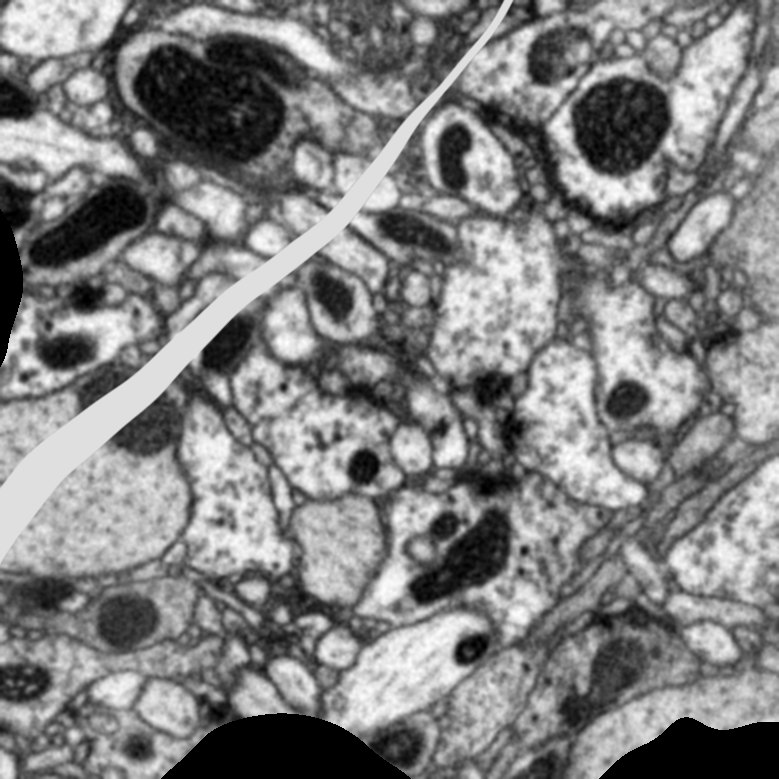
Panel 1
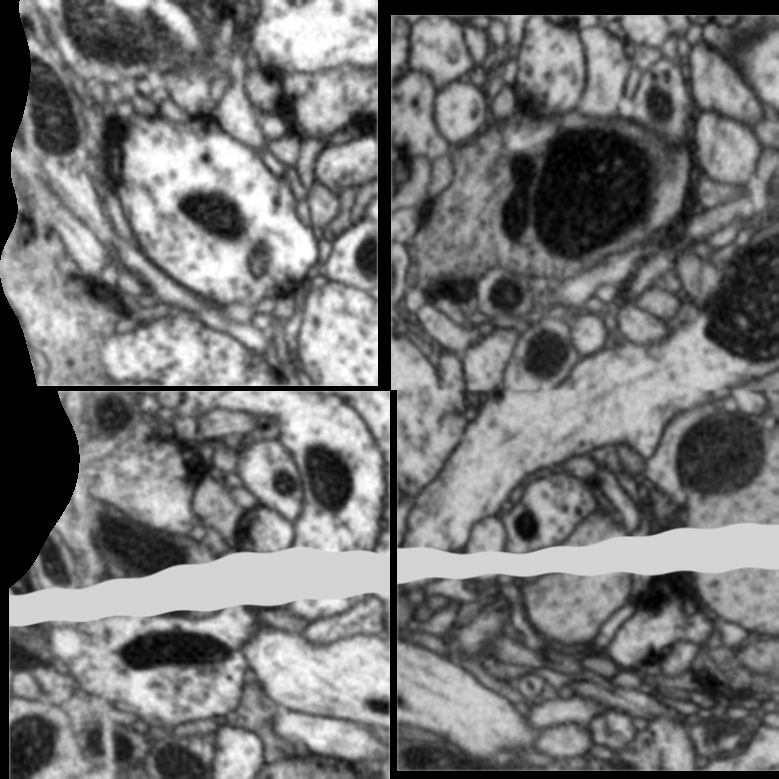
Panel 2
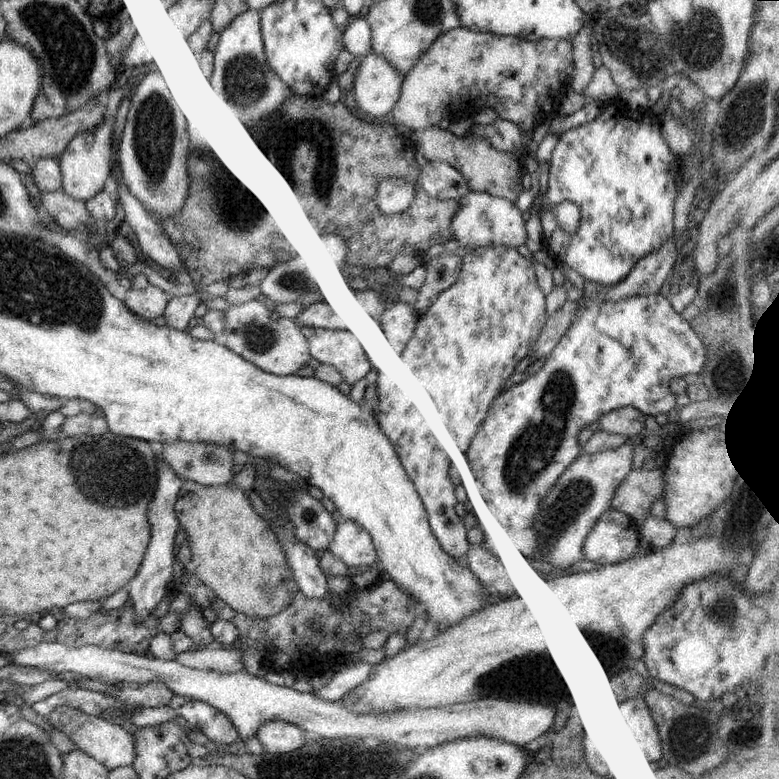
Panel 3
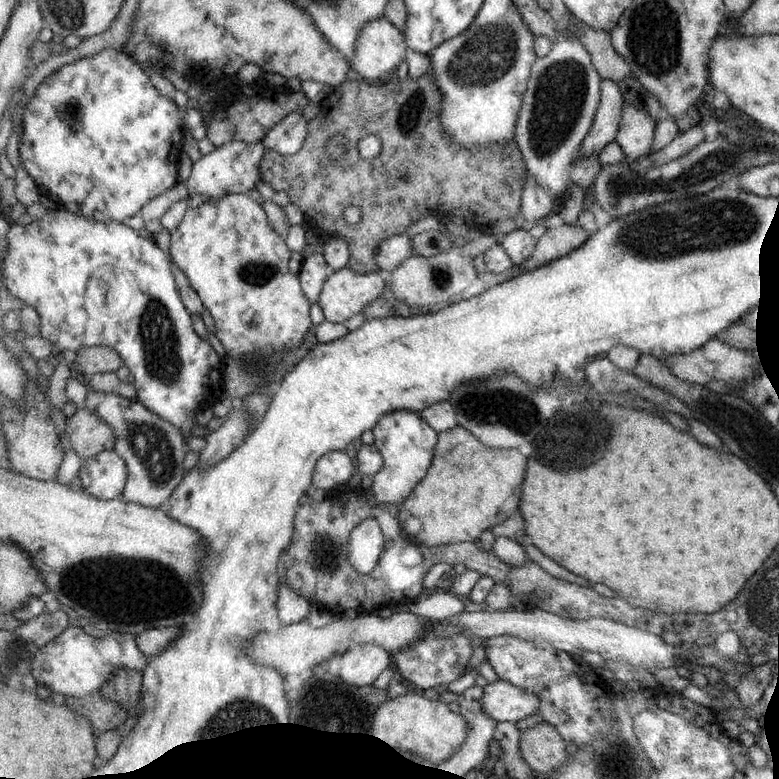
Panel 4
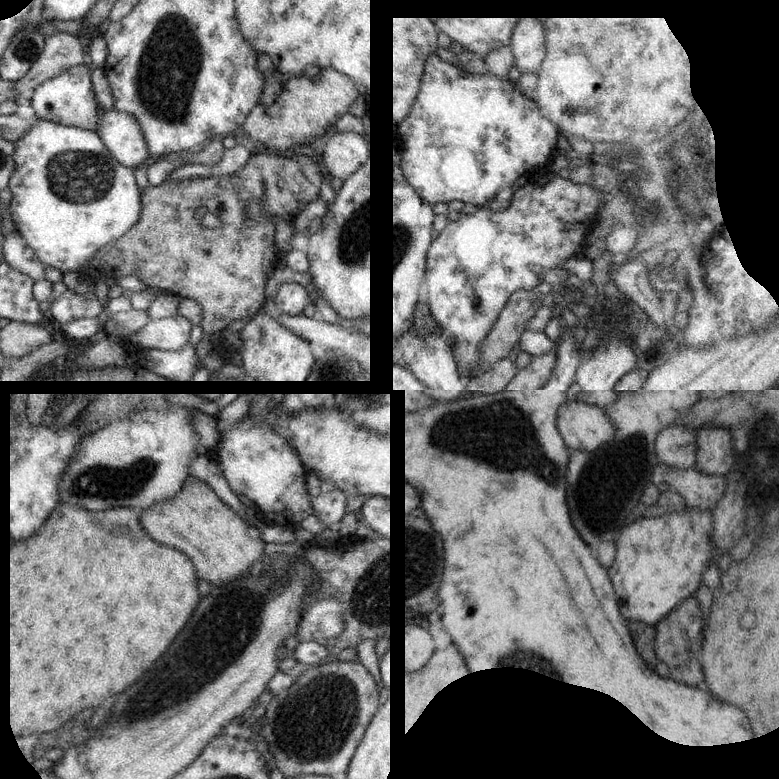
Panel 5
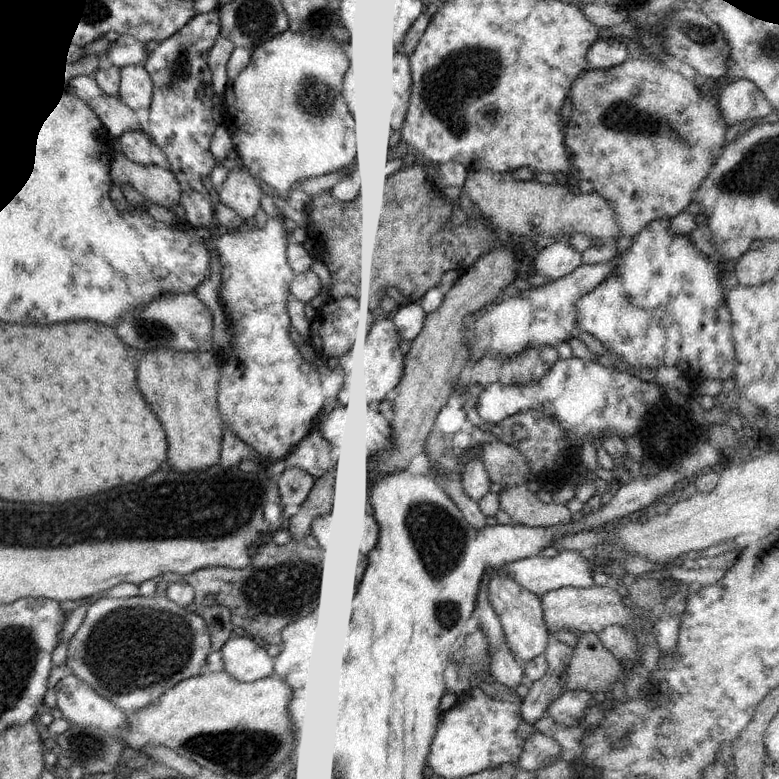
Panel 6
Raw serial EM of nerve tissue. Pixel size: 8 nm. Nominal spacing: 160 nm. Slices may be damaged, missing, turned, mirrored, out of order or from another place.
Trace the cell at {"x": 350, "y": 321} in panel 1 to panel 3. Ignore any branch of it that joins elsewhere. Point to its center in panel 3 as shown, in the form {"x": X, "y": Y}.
{"x": 273, "y": 344}

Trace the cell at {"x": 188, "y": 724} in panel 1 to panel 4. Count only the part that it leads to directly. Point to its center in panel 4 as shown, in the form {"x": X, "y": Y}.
{"x": 542, "y": 748}

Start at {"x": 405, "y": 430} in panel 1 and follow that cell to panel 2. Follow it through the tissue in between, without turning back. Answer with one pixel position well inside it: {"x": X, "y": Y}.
{"x": 488, "y": 539}

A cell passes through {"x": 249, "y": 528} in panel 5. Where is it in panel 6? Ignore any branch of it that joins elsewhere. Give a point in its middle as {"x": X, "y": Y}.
{"x": 181, "y": 389}

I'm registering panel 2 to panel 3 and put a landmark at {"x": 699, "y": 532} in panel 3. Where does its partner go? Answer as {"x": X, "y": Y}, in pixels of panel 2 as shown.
{"x": 179, "y": 543}

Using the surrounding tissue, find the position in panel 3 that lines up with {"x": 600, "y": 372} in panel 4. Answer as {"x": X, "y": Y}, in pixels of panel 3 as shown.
{"x": 97, "y": 412}

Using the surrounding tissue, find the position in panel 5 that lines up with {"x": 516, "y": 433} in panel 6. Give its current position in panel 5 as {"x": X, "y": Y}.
{"x": 451, "y": 337}

